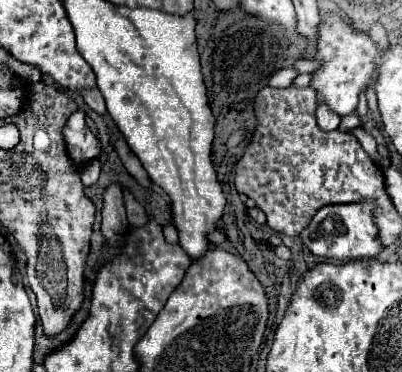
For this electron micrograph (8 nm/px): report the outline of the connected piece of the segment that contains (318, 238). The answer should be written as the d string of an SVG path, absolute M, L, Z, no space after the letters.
M361 201L361 203L341 203L341 205L325 205L321 207L313 219L309 221L309 225L301 231L301 241L311 249L311 253L319 255L319 257L329 257L335 261L349 261L349 259L367 259L367 257L377 257L383 251L383 243L379 239L379 231L377 231L377 223L373 219L375 215L375 203L373 201Z

